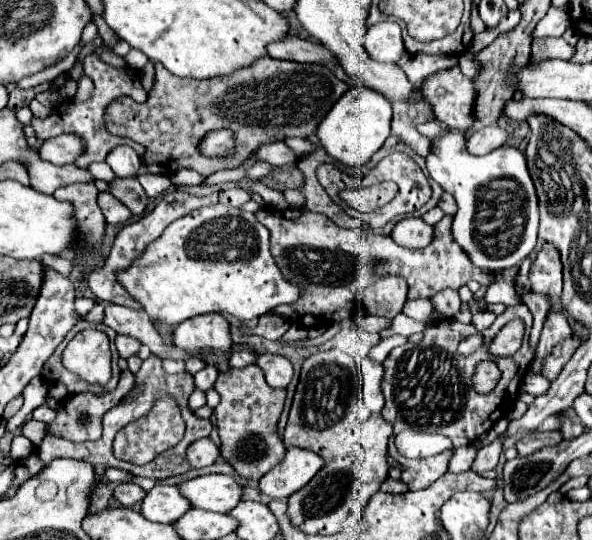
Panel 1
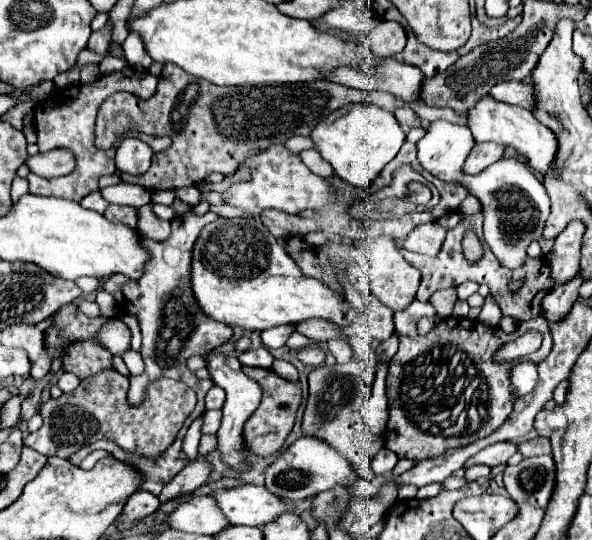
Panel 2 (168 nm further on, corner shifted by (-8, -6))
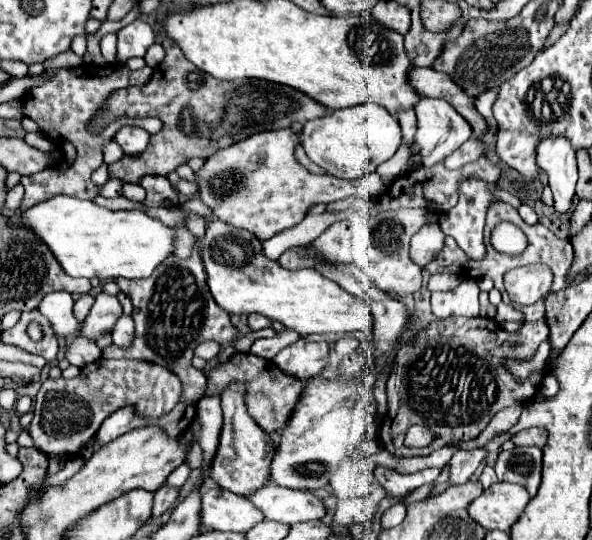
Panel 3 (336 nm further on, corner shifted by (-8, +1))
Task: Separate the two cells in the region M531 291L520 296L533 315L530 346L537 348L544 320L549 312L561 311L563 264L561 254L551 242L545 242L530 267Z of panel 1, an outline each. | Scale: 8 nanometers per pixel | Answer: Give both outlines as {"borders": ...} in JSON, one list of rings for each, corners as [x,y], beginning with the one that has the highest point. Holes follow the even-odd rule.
{"borders":[[[[545,242],[530,267],[531,291],[540,293],[550,300],[550,312],[561,311],[563,289],[563,264],[561,254],[551,242]]],[[[527,291],[523,295],[521,295],[520,298],[523,304],[526,304],[526,306],[528,306],[528,309],[533,315],[533,325],[532,330],[530,330],[530,335],[528,336],[528,343],[530,344],[530,346],[537,348],[538,342],[540,342],[540,332],[542,332],[542,328],[544,328],[544,320],[546,320],[545,318],[550,312],[549,308],[551,304],[549,297],[540,293]]]]}

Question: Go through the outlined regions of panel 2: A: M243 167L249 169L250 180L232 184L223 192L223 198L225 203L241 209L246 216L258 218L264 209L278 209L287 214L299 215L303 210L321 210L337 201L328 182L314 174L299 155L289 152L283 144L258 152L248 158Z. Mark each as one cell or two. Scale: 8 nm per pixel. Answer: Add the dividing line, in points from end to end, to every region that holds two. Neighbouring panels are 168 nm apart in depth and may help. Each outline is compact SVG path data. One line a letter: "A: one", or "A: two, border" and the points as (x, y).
A: one

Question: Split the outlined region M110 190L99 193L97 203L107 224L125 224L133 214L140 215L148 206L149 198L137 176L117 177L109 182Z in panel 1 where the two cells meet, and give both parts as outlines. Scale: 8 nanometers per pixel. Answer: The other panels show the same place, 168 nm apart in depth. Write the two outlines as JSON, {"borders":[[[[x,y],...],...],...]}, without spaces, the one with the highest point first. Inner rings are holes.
{"borders":[[[[130,176],[126,178],[117,177],[113,182],[109,182],[109,192],[123,202],[124,205],[130,209],[132,215],[140,215],[148,206],[149,198],[142,189],[140,181],[137,176]]],[[[109,191],[99,193],[97,203],[102,209],[102,214],[107,224],[123,225],[132,217],[130,209],[123,202],[117,200]]]]}

